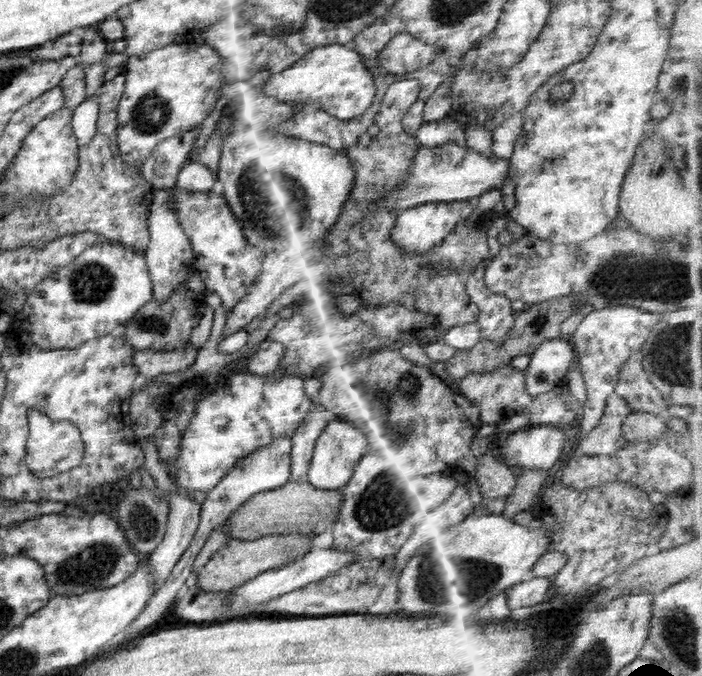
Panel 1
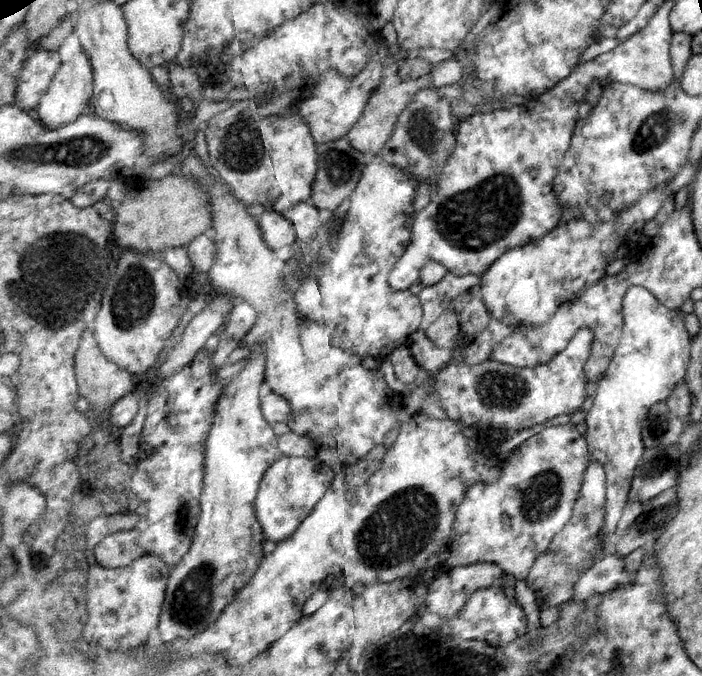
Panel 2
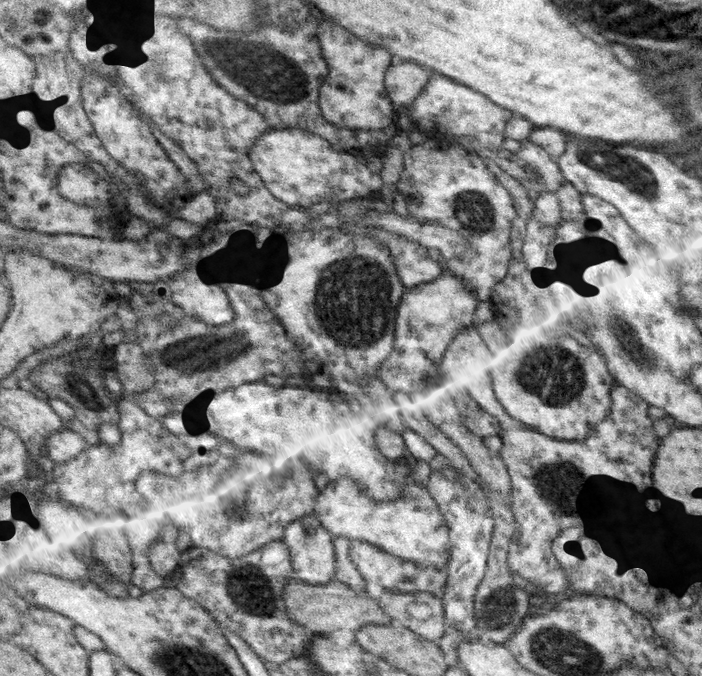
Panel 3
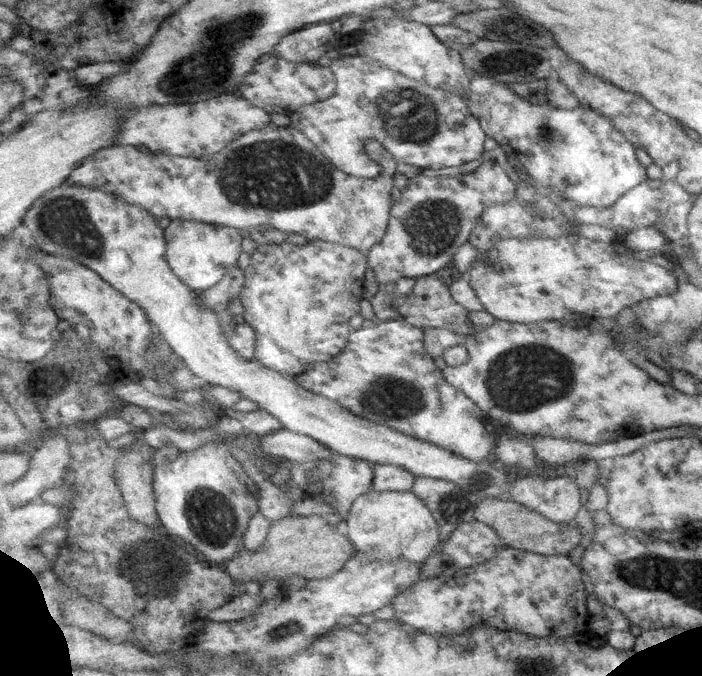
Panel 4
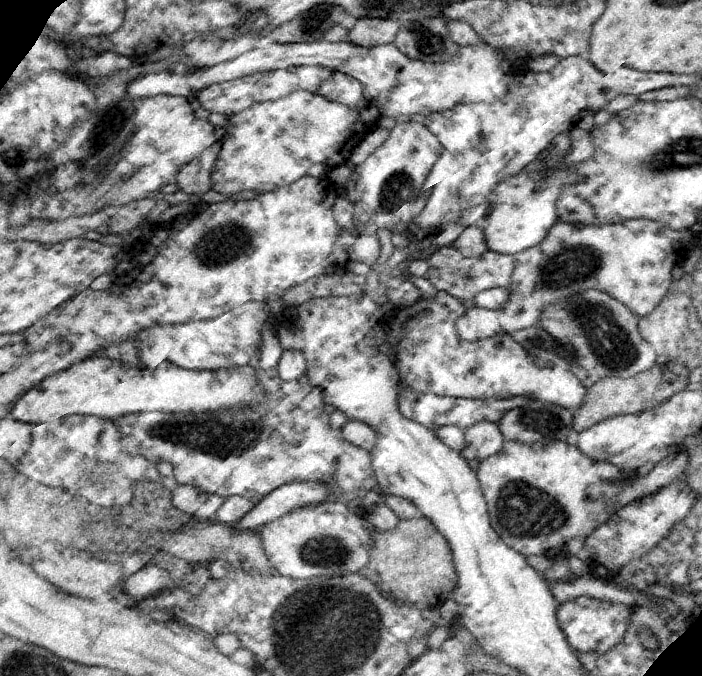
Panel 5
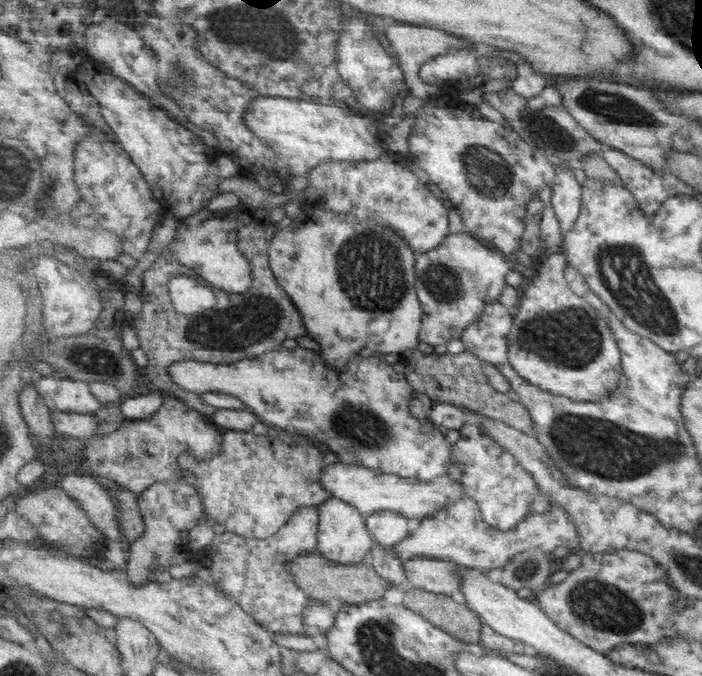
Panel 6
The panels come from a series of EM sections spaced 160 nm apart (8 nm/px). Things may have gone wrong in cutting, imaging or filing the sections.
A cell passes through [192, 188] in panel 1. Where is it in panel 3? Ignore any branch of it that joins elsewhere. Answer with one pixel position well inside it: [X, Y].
[415, 269]

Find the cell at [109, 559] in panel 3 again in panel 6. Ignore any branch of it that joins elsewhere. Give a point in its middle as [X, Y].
[133, 526]

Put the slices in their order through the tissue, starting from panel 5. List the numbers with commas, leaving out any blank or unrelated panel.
5, 2, 4, 6, 3, 1

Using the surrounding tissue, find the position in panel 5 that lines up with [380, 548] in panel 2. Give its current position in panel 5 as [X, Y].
[199, 252]

